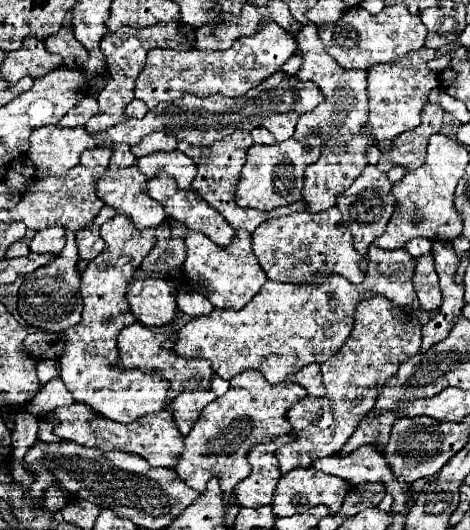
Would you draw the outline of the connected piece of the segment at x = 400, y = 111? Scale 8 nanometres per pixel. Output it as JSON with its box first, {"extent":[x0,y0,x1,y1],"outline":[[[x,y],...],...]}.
{"extent":[362,48,438,140],"outline":[[[420,48],[410,52],[406,58],[400,58],[398,64],[378,64],[368,68],[368,106],[370,116],[362,128],[362,134],[372,136],[374,140],[392,140],[404,130],[412,130],[420,124],[420,112],[428,102],[428,94],[438,86],[436,74],[428,68],[428,60],[436,56],[434,50]]]}

